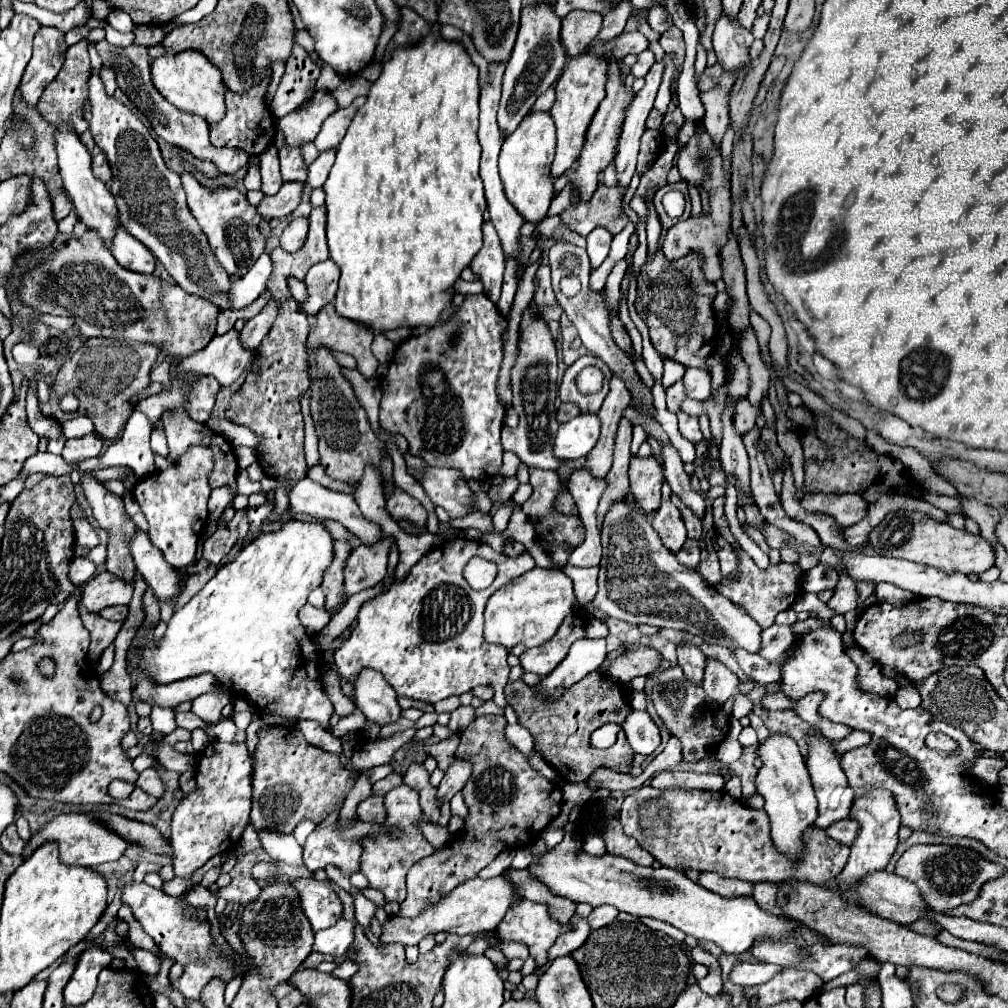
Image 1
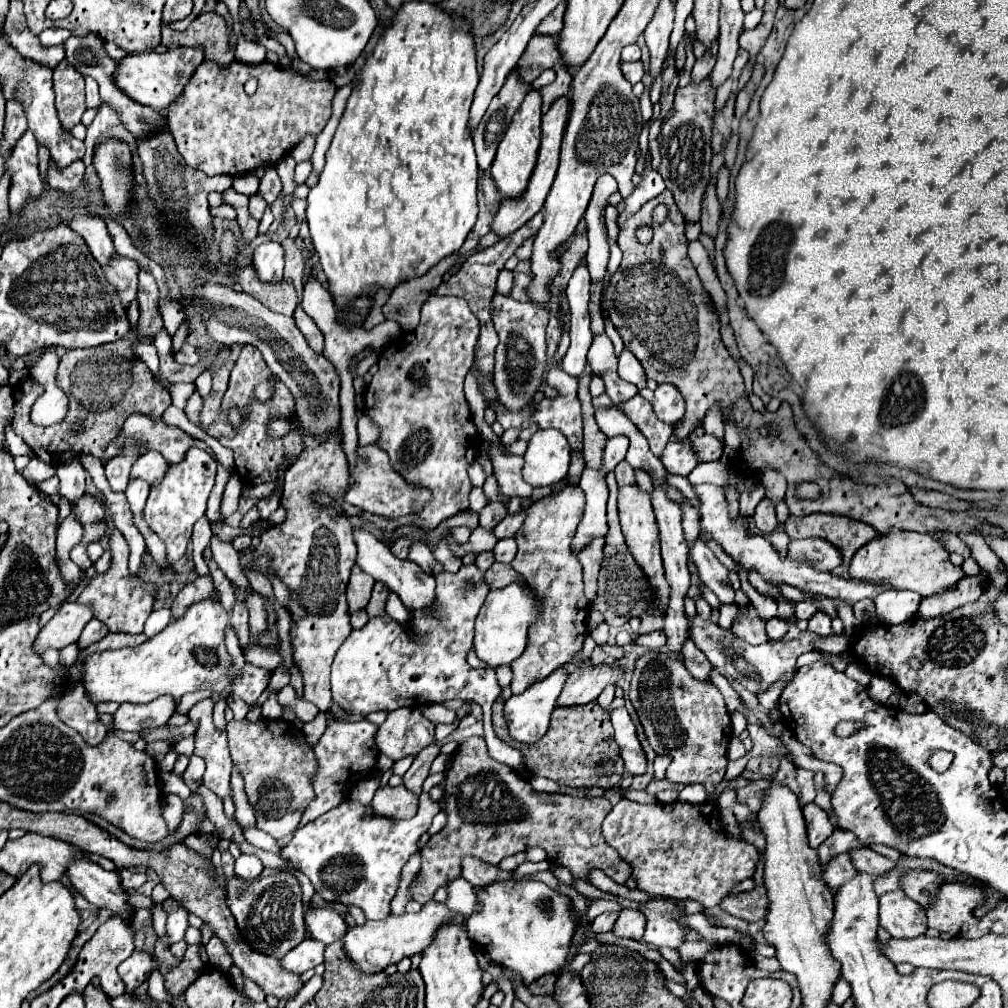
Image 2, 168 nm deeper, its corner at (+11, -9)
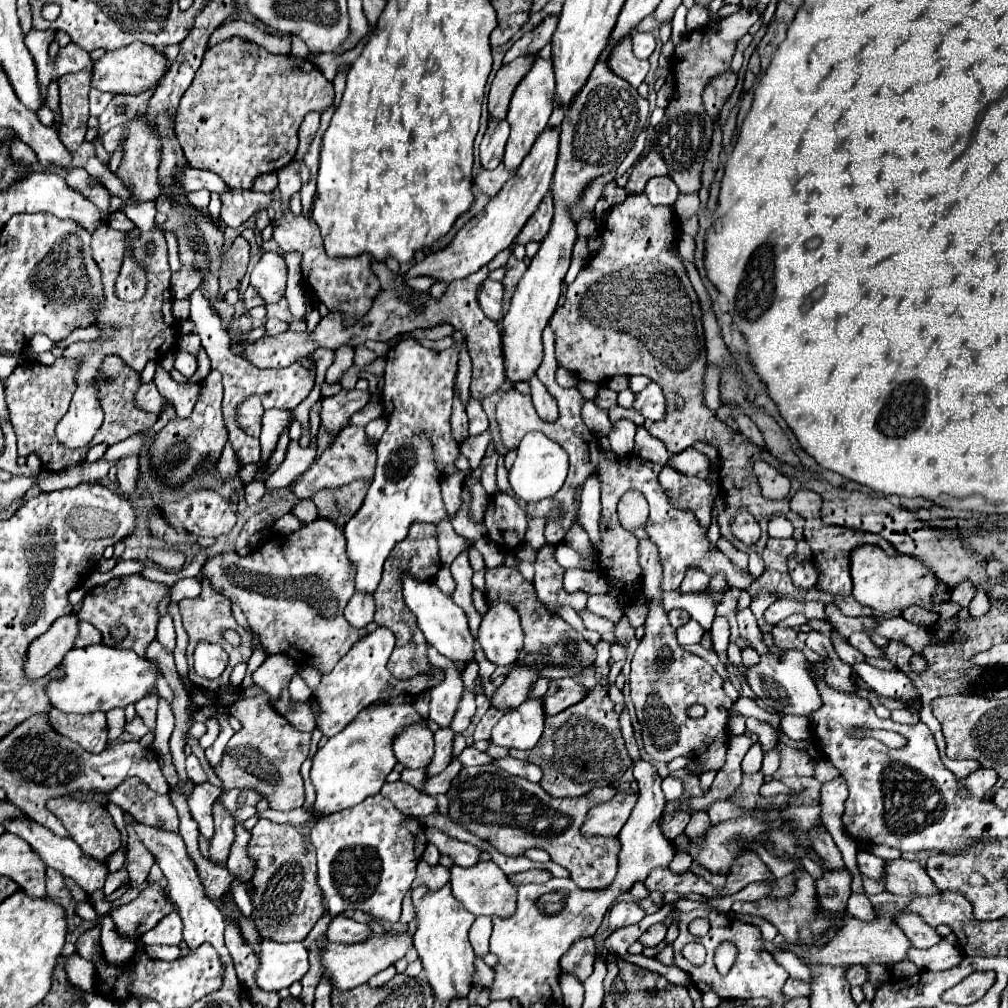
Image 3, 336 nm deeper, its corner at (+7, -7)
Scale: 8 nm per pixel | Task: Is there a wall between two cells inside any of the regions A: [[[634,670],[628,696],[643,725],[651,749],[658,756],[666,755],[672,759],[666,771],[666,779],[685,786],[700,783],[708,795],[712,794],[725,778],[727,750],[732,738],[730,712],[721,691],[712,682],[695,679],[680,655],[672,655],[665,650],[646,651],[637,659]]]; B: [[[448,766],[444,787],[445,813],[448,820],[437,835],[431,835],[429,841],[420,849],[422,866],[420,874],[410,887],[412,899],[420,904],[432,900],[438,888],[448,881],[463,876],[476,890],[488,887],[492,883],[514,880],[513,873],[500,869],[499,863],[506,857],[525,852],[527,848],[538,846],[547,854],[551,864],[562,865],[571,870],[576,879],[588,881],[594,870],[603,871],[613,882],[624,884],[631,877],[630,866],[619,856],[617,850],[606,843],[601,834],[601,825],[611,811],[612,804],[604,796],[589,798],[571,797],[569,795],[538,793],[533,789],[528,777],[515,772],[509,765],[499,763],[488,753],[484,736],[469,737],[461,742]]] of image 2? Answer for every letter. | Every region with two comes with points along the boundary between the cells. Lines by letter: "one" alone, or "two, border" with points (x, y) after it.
A: one
B: two, border (497, 866), (485, 862), (481, 858), (466, 855), (460, 861), (460, 873), (462, 875)

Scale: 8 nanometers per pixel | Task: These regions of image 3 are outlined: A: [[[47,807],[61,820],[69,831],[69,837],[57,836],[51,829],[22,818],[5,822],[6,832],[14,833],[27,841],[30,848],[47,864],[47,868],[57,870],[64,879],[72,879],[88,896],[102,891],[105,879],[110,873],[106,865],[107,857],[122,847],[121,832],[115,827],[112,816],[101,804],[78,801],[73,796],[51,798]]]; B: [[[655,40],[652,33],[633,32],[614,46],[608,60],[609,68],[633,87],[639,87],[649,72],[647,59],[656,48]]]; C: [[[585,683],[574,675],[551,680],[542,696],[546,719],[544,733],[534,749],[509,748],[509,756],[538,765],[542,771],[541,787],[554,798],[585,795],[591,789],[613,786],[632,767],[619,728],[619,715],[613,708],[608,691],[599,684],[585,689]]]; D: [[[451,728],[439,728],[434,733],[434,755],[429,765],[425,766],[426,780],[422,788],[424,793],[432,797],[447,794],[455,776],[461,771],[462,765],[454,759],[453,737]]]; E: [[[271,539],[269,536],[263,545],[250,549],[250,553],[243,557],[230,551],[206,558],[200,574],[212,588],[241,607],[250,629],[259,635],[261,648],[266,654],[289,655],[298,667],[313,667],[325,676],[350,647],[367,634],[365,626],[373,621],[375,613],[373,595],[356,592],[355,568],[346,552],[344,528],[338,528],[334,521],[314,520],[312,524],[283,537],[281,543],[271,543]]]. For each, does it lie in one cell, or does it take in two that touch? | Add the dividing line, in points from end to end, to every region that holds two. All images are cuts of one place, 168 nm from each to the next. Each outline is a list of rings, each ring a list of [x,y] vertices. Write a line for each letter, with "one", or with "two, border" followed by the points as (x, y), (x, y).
A: two, border (69, 835), (86, 854), (105, 862)
B: two, border (630, 36), (631, 50), (639, 58), (646, 60)
C: two, border (588, 691), (578, 702), (555, 714), (546, 716)
D: two, border (453, 757), (448, 765), (439, 773), (426, 778)
E: two, border (356, 592), (346, 603), (343, 615), (350, 624), (364, 628)

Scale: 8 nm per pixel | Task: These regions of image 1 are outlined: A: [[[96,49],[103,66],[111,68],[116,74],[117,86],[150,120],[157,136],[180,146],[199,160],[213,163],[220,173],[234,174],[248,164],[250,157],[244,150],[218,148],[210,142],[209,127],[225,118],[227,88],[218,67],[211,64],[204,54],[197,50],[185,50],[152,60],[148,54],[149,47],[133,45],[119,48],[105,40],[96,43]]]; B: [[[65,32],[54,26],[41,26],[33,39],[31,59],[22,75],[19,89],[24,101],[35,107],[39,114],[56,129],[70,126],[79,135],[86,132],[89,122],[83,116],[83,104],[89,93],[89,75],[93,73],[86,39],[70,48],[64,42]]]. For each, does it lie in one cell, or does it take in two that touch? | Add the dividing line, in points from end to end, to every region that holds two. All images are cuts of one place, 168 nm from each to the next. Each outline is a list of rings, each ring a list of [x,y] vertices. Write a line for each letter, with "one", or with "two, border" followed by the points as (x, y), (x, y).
A: two, border (152, 60), (149, 68), (153, 86), (177, 108), (200, 116), (209, 126)
B: two, border (68, 47), (65, 50), (64, 61), (59, 72), (41, 92), (35, 107)

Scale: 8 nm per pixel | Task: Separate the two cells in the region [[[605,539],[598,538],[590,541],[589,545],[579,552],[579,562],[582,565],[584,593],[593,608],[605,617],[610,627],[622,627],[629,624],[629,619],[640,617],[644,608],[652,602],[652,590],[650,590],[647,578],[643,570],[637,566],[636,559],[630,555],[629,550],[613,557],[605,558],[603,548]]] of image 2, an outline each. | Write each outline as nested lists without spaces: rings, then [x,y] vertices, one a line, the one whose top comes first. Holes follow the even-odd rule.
[[[604,538],[593,539],[583,551],[579,552],[578,558],[582,565],[584,593],[590,602],[595,601],[598,593],[600,565],[605,558],[603,555],[604,546]]]
[[[629,550],[602,560],[598,577],[598,593],[595,601],[590,602],[590,608],[600,611],[610,627],[619,628],[628,625],[629,619],[633,615],[640,617],[641,612],[651,602],[652,590],[647,578],[644,577],[643,570],[637,566],[636,559],[630,555]]]

